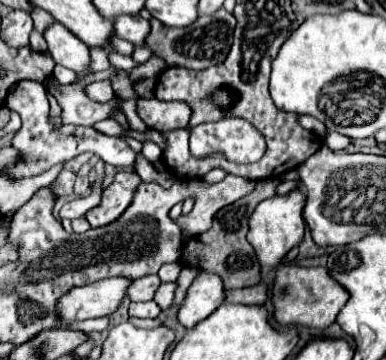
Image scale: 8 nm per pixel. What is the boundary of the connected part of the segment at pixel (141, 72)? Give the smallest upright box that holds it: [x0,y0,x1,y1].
[129,54,167,84]

